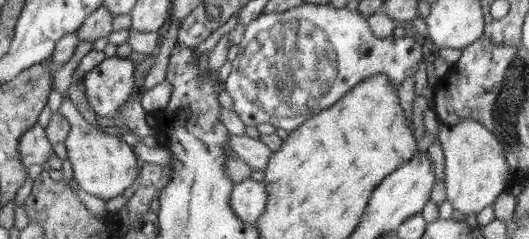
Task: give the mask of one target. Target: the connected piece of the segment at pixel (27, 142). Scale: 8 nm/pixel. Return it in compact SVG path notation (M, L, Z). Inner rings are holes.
M34 124L20 136L18 154L26 169L33 165L42 166L55 154L52 144L46 137L45 129L40 124Z

